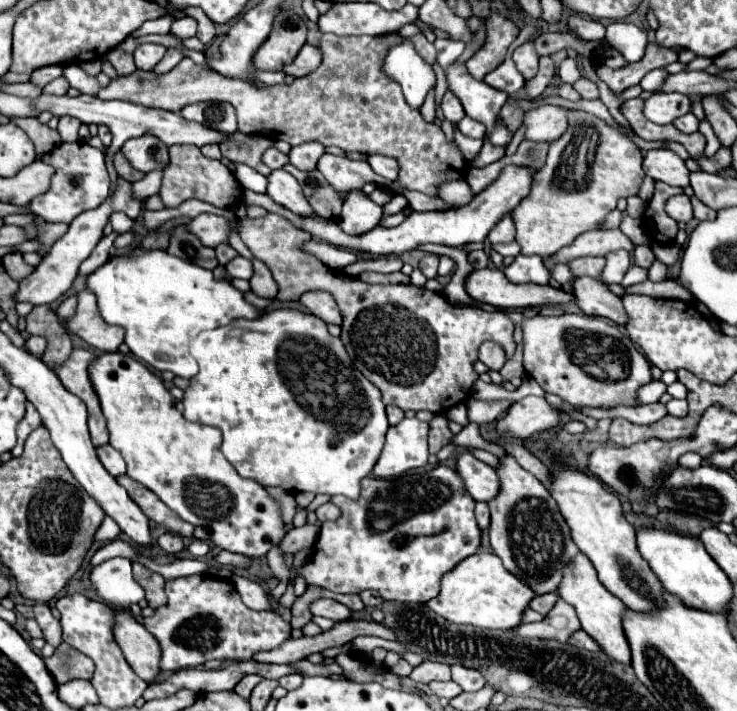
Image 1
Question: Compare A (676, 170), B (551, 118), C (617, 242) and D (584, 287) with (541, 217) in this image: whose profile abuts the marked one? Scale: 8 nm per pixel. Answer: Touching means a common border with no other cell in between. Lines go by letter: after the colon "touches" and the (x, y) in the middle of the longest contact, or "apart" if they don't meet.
A: touches (642, 166)
B: touches (564, 130)
C: touches (571, 243)
D: apart

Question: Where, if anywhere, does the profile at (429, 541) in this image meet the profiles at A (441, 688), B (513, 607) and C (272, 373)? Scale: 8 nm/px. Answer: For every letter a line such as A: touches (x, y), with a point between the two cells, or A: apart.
A: apart
B: touches (448, 572)
C: touches (359, 491)

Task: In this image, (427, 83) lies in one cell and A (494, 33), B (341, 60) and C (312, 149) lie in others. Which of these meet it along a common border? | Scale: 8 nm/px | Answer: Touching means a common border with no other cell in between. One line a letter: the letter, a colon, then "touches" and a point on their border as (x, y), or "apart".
A: apart
B: touches (395, 79)
C: apart

